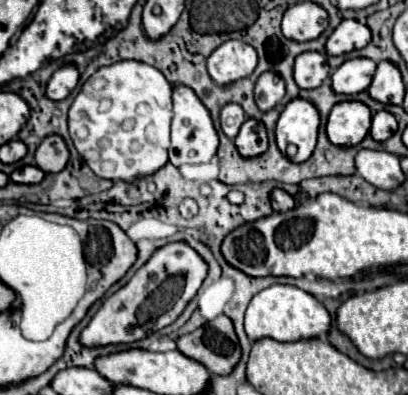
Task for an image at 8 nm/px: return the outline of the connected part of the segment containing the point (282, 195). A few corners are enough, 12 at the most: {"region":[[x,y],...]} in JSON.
{"region":[[271,189],[271,207],[287,211],[295,205],[287,191]]}

